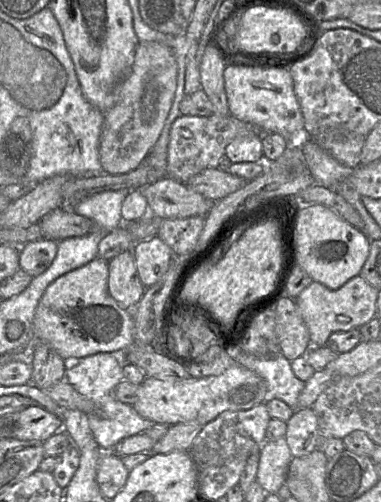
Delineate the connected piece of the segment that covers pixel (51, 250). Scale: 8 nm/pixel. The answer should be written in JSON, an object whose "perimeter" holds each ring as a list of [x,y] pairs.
{"perimeter":[[[50,239],[31,241],[19,248],[19,267],[30,276],[42,274],[57,254],[57,242]]]}

